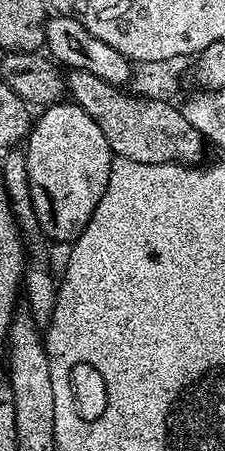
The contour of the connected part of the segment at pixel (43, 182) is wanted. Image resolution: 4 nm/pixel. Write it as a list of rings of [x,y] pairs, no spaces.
[[[76,102],[53,103],[35,116],[32,130],[28,132],[24,155],[29,177],[29,201],[34,203],[34,213],[38,221],[44,220],[44,227],[61,241],[75,241],[82,229],[86,229],[94,209],[98,209],[98,201],[102,201],[102,193],[106,193],[106,185],[110,181],[114,154],[105,134],[90,114]]]

